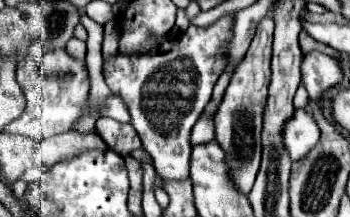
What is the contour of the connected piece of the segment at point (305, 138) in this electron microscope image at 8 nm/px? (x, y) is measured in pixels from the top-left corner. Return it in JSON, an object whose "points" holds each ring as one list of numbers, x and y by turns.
{"points":[[295,110,285,124,283,138,291,160,301,160,319,142,319,126,307,110]]}

